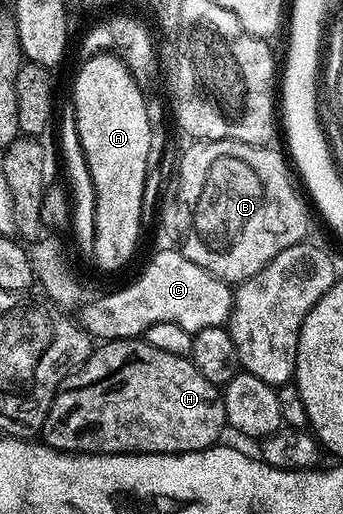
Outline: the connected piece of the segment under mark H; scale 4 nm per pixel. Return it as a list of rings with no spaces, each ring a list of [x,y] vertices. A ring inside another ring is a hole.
[[[142,337],[113,338],[96,345],[82,366],[60,384],[41,438],[46,445],[69,454],[188,454],[216,445],[226,426],[220,387],[205,380],[190,357],[161,352]]]

